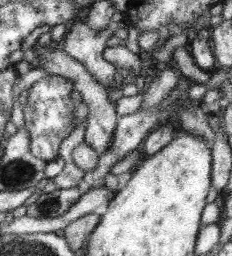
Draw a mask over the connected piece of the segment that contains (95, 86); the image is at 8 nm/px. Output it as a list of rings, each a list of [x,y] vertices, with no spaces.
[[[60,44],[37,45],[33,47],[35,55],[37,55],[37,65],[41,69],[45,69],[50,75],[59,75],[69,79],[72,82],[72,91],[81,93],[81,103],[85,103],[88,107],[88,115],[86,116],[86,129],[84,132],[84,143],[91,147],[98,155],[104,155],[111,149],[112,137],[115,136],[116,125],[119,118],[115,113],[115,105],[109,100],[108,87],[101,85],[101,81],[97,81],[93,77],[93,73],[89,73],[88,67],[83,62],[75,60],[69,56]]]

